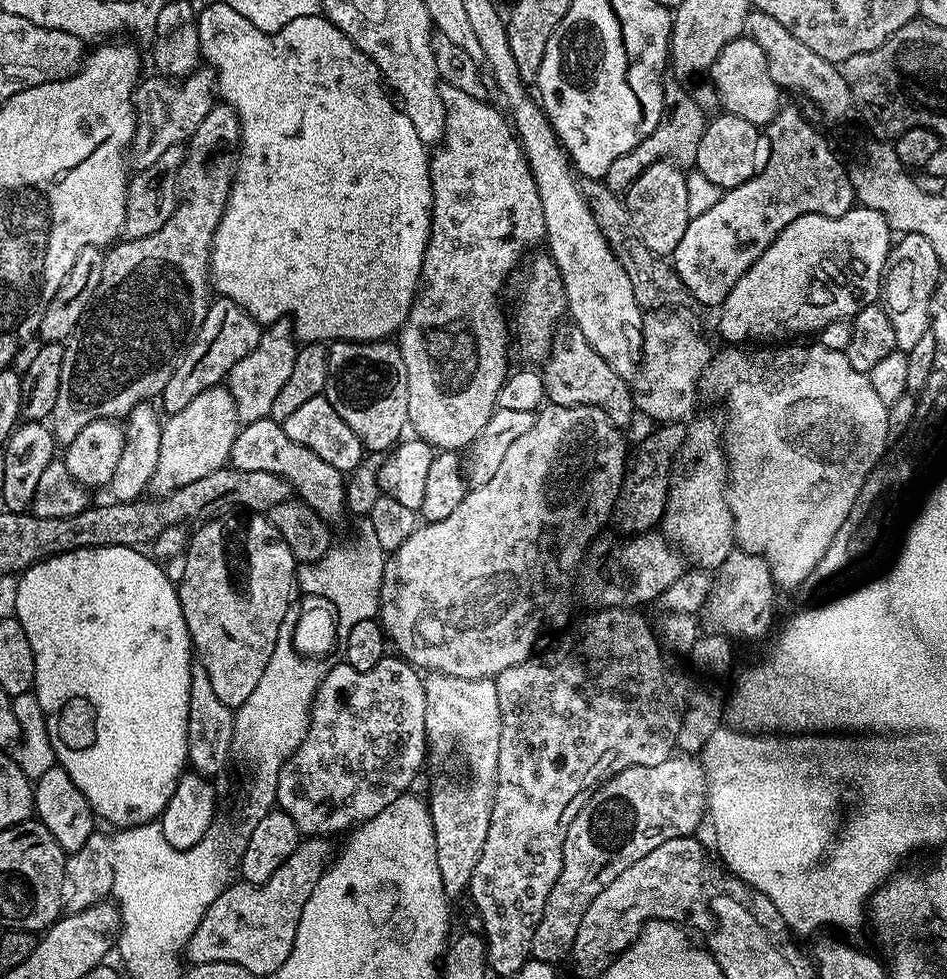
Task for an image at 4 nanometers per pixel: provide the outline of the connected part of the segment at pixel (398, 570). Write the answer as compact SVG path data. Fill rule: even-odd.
M545 403L533 415L530 430L510 442L510 450L506 450L498 470L490 474L487 482L469 487L462 502L458 502L458 507L451 514L446 514L446 518L439 522L421 523L416 531L410 534L410 538L406 538L406 542L402 542L402 546L398 546L398 550L391 553L385 562L384 577L380 584L378 619L391 647L393 644L397 648L393 649L400 659L407 660L413 668L425 673L441 672L454 678L490 680L500 676L504 670L510 670L510 666L518 666L528 659L533 655L535 648L532 647L535 646L536 639L543 632L560 628L571 618L574 585L581 571L580 563L584 560L584 552L586 560L590 545L601 535L600 527L607 522L612 507L617 507L624 486L626 455L624 456L624 440L620 436L623 436L621 429L610 422L610 418L601 408L589 404L566 406Z

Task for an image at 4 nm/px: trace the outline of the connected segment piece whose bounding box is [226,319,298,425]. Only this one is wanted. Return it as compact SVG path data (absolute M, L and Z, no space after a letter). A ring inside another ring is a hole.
M277 320L267 330L261 331L258 346L254 346L254 350L250 350L250 354L246 354L246 358L242 358L242 362L238 362L238 366L234 366L234 370L228 372L226 387L234 398L241 425L271 417L274 398L278 398L278 390L282 390L286 378L290 378L297 347L289 321Z

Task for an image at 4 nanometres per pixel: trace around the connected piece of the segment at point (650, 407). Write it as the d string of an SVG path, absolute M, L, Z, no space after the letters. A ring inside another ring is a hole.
M657 311L647 317L644 326L644 346L640 371L634 377L632 402L656 420L652 422L684 422L697 411L696 388L698 392L710 359L707 342L692 329L686 317L676 312L679 311Z

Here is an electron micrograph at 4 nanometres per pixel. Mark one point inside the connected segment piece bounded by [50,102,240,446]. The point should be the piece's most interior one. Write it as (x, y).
(153, 295)

